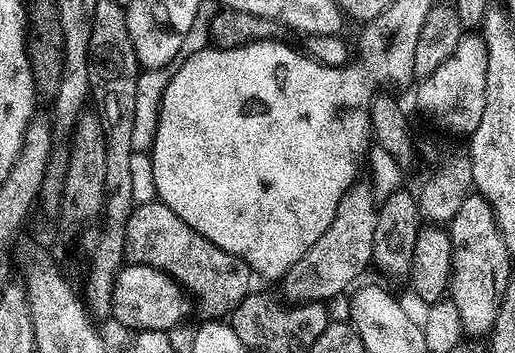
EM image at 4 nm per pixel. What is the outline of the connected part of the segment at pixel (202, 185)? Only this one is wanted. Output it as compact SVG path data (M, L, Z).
M281 39L250 41L247 45L230 49L212 47L200 49L197 54L180 62L173 70L173 78L162 93L158 125L151 150L157 188L156 200L171 207L171 211L175 211L175 215L179 215L179 219L183 219L187 227L211 239L215 247L223 247L223 251L243 259L243 263L247 263L250 270L261 277L284 278L289 268L299 263L303 255L307 255L315 239L319 239L319 235L323 235L323 231L331 227L331 219L335 219L339 199L343 199L345 192L356 180L357 160L360 157L362 160L371 141L369 115L371 97L368 81L370 78L360 68L357 70L353 69L354 67L327 67L320 65L304 52L301 53L296 53L291 46L284 45Z

